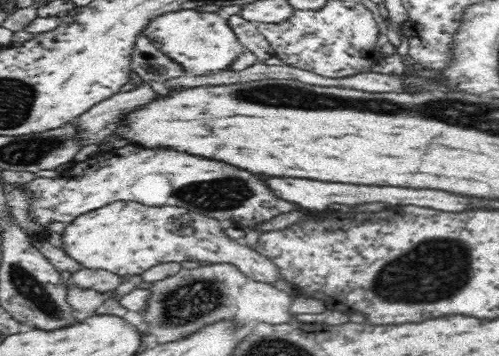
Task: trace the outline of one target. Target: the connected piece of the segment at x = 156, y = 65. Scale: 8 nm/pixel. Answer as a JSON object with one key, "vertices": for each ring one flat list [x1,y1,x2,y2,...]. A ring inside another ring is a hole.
{"vertices":[[142,31,135,40,131,56,131,68,144,83,166,82,174,77,188,75,188,72,163,52]]}

